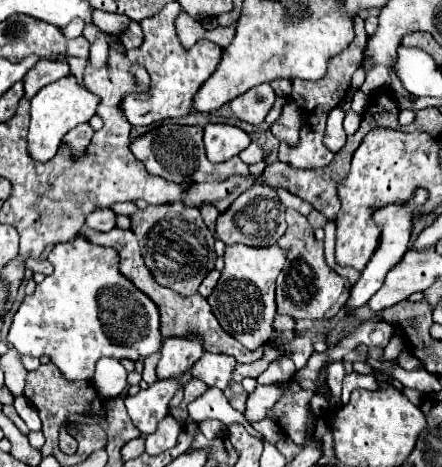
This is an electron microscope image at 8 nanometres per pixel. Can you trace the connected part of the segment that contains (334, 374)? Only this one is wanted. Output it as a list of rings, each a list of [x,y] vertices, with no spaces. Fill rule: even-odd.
[[[342,361],[333,362],[327,369],[326,383],[332,392],[330,406],[335,408],[341,405],[342,381],[345,377],[345,370]]]

